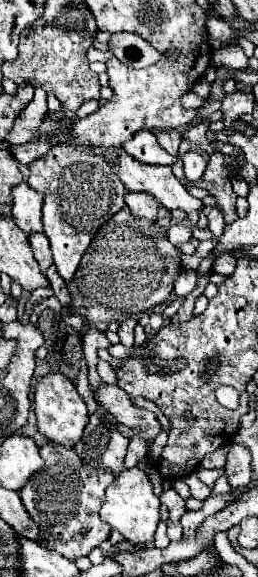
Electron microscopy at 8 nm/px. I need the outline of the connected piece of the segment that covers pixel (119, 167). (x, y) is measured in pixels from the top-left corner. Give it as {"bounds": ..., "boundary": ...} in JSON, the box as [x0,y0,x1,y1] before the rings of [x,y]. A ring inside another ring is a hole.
{"bounds":[102,146,204,212],"boundary":[[[120,146],[114,148],[114,150],[108,150],[102,156],[106,156],[106,160],[112,164],[112,170],[118,174],[118,178],[128,188],[128,192],[148,192],[148,194],[152,194],[168,210],[176,210],[176,208],[180,208],[184,212],[200,212],[202,210],[202,206],[204,206],[202,200],[198,200],[198,198],[194,198],[194,196],[188,194],[186,186],[172,174],[170,166],[150,166],[150,164],[136,162]]]}

